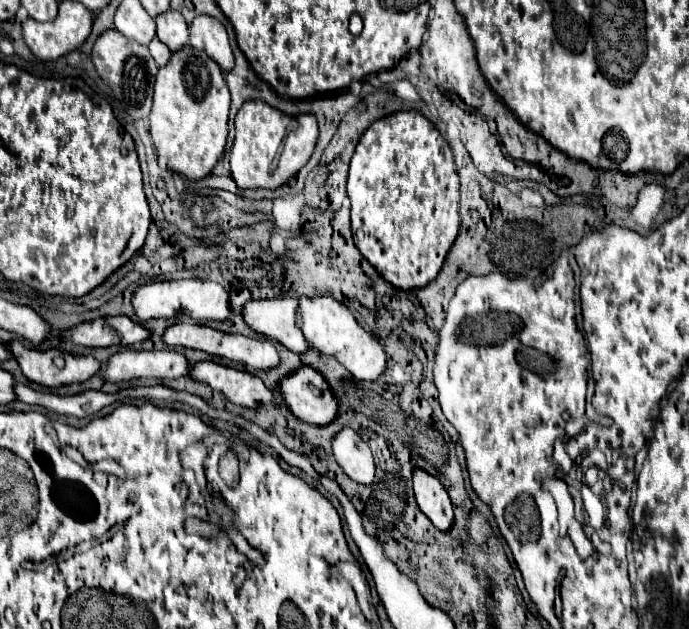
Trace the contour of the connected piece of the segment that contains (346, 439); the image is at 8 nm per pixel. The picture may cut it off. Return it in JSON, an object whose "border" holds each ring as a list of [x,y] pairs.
{"border":[[[353,428],[339,430],[331,440],[331,450],[343,472],[357,484],[371,484],[375,462],[369,446]]]}

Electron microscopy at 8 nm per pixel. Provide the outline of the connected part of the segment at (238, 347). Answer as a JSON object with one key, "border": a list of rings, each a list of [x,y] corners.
{"border":[[[173,324],[165,330],[163,334],[163,342],[167,346],[173,348],[195,348],[195,350],[203,350],[207,354],[213,356],[221,356],[221,358],[229,358],[235,362],[243,362],[253,370],[265,370],[265,368],[273,368],[279,364],[279,354],[277,350],[267,342],[267,340],[255,340],[255,338],[245,338],[245,336],[237,336],[237,334],[227,334],[227,332],[219,332],[215,328],[209,326],[197,326],[197,324]]]}

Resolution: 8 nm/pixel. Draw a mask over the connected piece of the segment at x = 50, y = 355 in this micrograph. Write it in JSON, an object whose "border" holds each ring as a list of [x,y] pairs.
{"border":[[[21,342],[7,344],[21,372],[27,380],[43,386],[63,386],[73,382],[85,382],[99,370],[99,362],[91,356],[71,356],[61,350],[29,350]]]}

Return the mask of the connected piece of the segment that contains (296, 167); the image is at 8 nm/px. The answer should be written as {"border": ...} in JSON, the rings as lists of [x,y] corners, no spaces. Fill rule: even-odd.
{"border":[[[249,100],[235,116],[231,176],[239,188],[279,188],[307,164],[315,140],[317,118],[313,114],[289,116],[263,100]]]}

